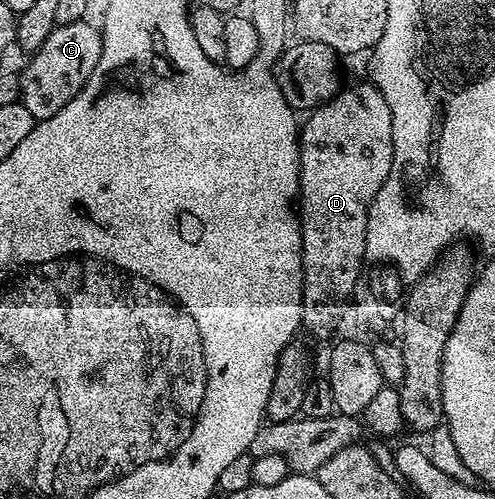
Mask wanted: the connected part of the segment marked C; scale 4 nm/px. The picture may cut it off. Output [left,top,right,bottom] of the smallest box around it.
[20,19,102,122]

